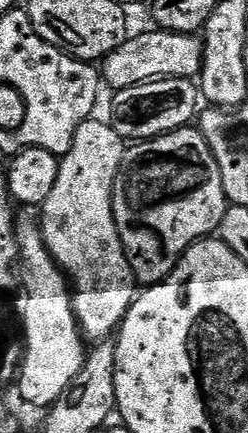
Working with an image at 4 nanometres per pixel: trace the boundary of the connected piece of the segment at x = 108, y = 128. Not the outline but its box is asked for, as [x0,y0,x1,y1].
[39,117,139,341]

